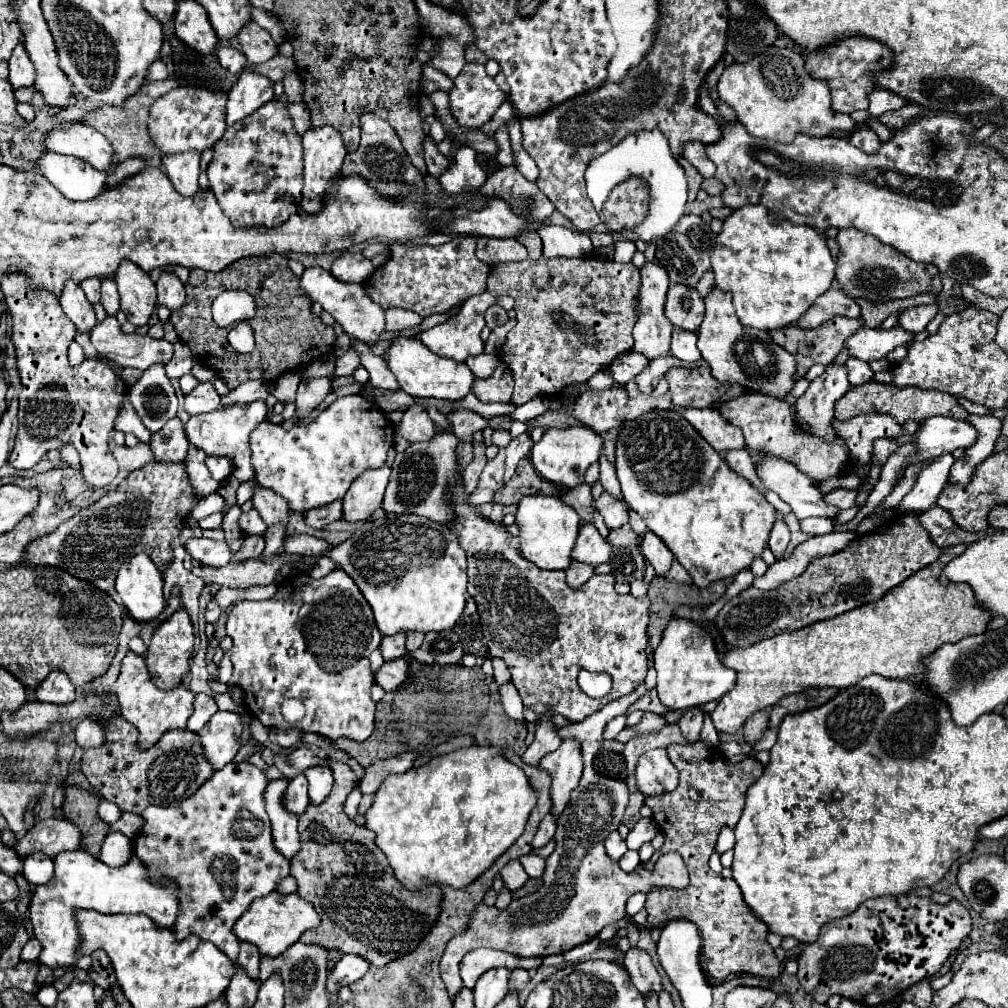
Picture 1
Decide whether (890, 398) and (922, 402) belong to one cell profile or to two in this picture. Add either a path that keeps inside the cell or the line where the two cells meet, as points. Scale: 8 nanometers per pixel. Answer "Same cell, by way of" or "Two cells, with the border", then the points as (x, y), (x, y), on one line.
Same cell, by way of (904, 404)

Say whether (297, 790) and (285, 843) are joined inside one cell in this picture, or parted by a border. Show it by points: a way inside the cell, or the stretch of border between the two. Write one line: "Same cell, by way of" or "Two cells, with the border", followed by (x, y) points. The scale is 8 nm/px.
Two cells, with the border (289, 781), (288, 788), (284, 793), (282, 801), (284, 807), (286, 808), (286, 811), (289, 811), (290, 813), (293, 813), (294, 815), (298, 816)

